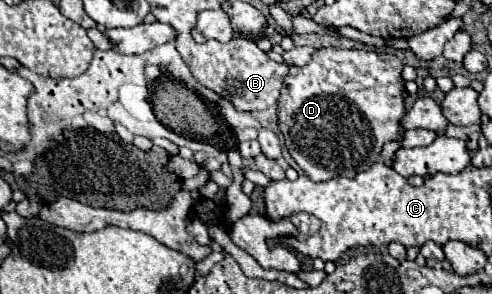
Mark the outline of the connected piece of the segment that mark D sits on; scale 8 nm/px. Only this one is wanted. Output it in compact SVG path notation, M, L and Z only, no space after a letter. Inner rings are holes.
M319 49L311 63L305 67L291 67L283 81L281 97L277 103L279 129L285 137L285 145L297 165L311 181L329 181L333 177L355 177L369 169L385 143L401 141L401 119L405 115L403 103L403 63L397 55L381 55L373 51L343 51L343 49Z

